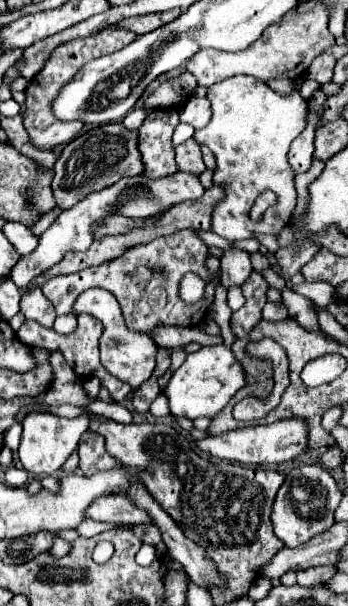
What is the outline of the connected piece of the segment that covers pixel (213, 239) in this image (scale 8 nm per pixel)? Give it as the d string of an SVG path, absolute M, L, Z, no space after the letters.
M194 230L194 231L204 240L204 242L209 248L217 247L225 250L229 249L229 247L234 246L233 242L230 242L229 240L220 237L219 235L211 231L208 232L204 232L201 230Z

